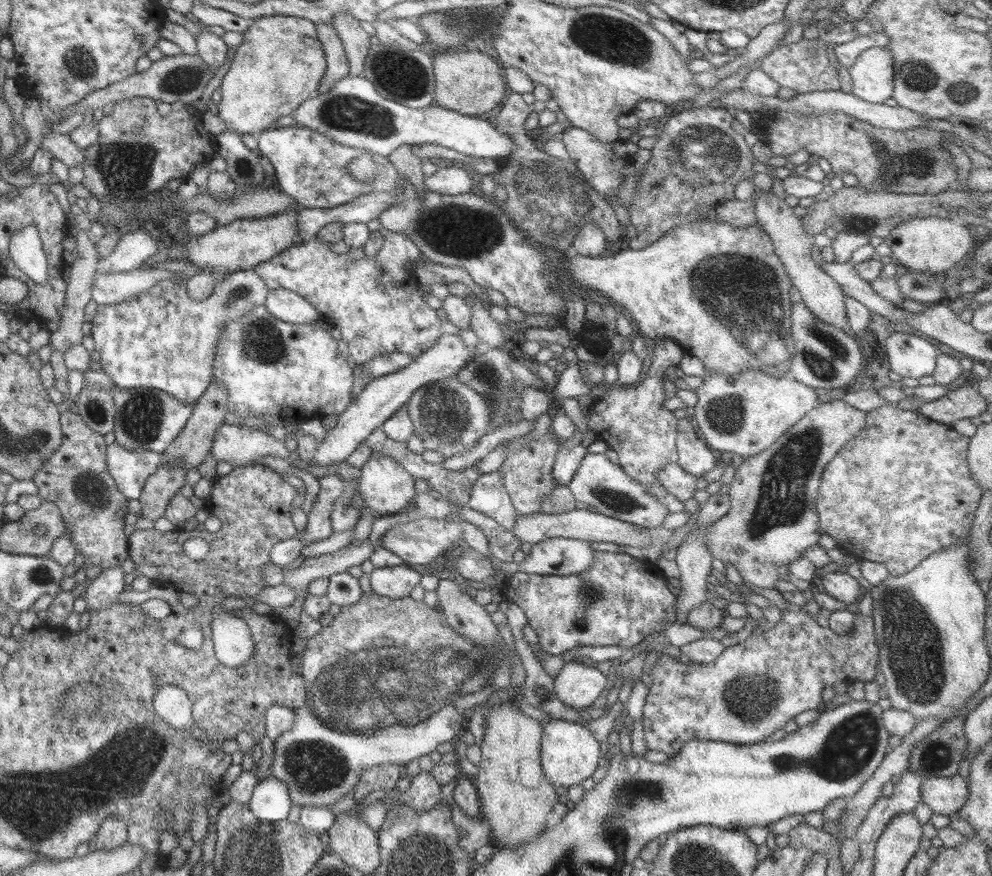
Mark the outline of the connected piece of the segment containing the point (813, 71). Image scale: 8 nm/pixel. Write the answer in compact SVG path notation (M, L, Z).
M800 39L794 44L781 45L761 58L759 69L779 87L788 88L797 94L816 91L840 91L836 70L827 58L827 50L819 42Z

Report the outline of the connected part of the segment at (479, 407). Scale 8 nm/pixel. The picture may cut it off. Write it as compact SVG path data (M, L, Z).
M447 377L424 384L412 394L405 409L413 427L412 434L419 438L423 450L434 450L444 458L471 450L479 438L490 431L491 404L465 384L457 382L457 378Z

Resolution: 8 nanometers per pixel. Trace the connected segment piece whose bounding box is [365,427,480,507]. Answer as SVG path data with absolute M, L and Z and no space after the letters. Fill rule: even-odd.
M380 427L373 429L365 436L366 444L371 449L371 453L383 454L393 459L401 468L415 480L423 480L429 487L429 491L433 492L438 499L447 500L449 503L457 507L466 507L466 503L470 494L470 489L474 484L474 480L480 476L477 469L477 462L461 471L449 471L441 467L441 463L429 463L421 459L421 455L415 454L406 447L406 443L395 442L387 438Z

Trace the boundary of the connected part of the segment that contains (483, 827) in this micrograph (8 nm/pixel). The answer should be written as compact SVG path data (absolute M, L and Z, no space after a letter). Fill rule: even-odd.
M455 803L451 804L450 819L456 828L458 845L469 857L473 858L477 848L493 844L489 825L481 818L465 816Z

